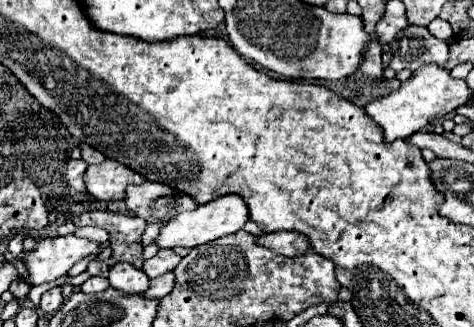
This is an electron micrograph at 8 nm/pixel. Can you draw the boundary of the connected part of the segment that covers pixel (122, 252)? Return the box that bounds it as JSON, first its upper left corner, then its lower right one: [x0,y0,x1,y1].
[75,212,145,278]

